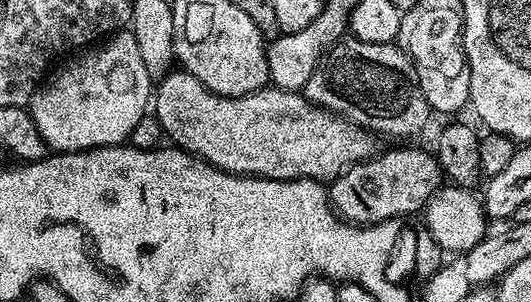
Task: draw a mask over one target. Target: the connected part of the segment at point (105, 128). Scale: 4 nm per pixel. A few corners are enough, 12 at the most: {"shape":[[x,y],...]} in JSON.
{"shape":[[132,29],[38,85],[50,151],[122,145],[150,109]]}

